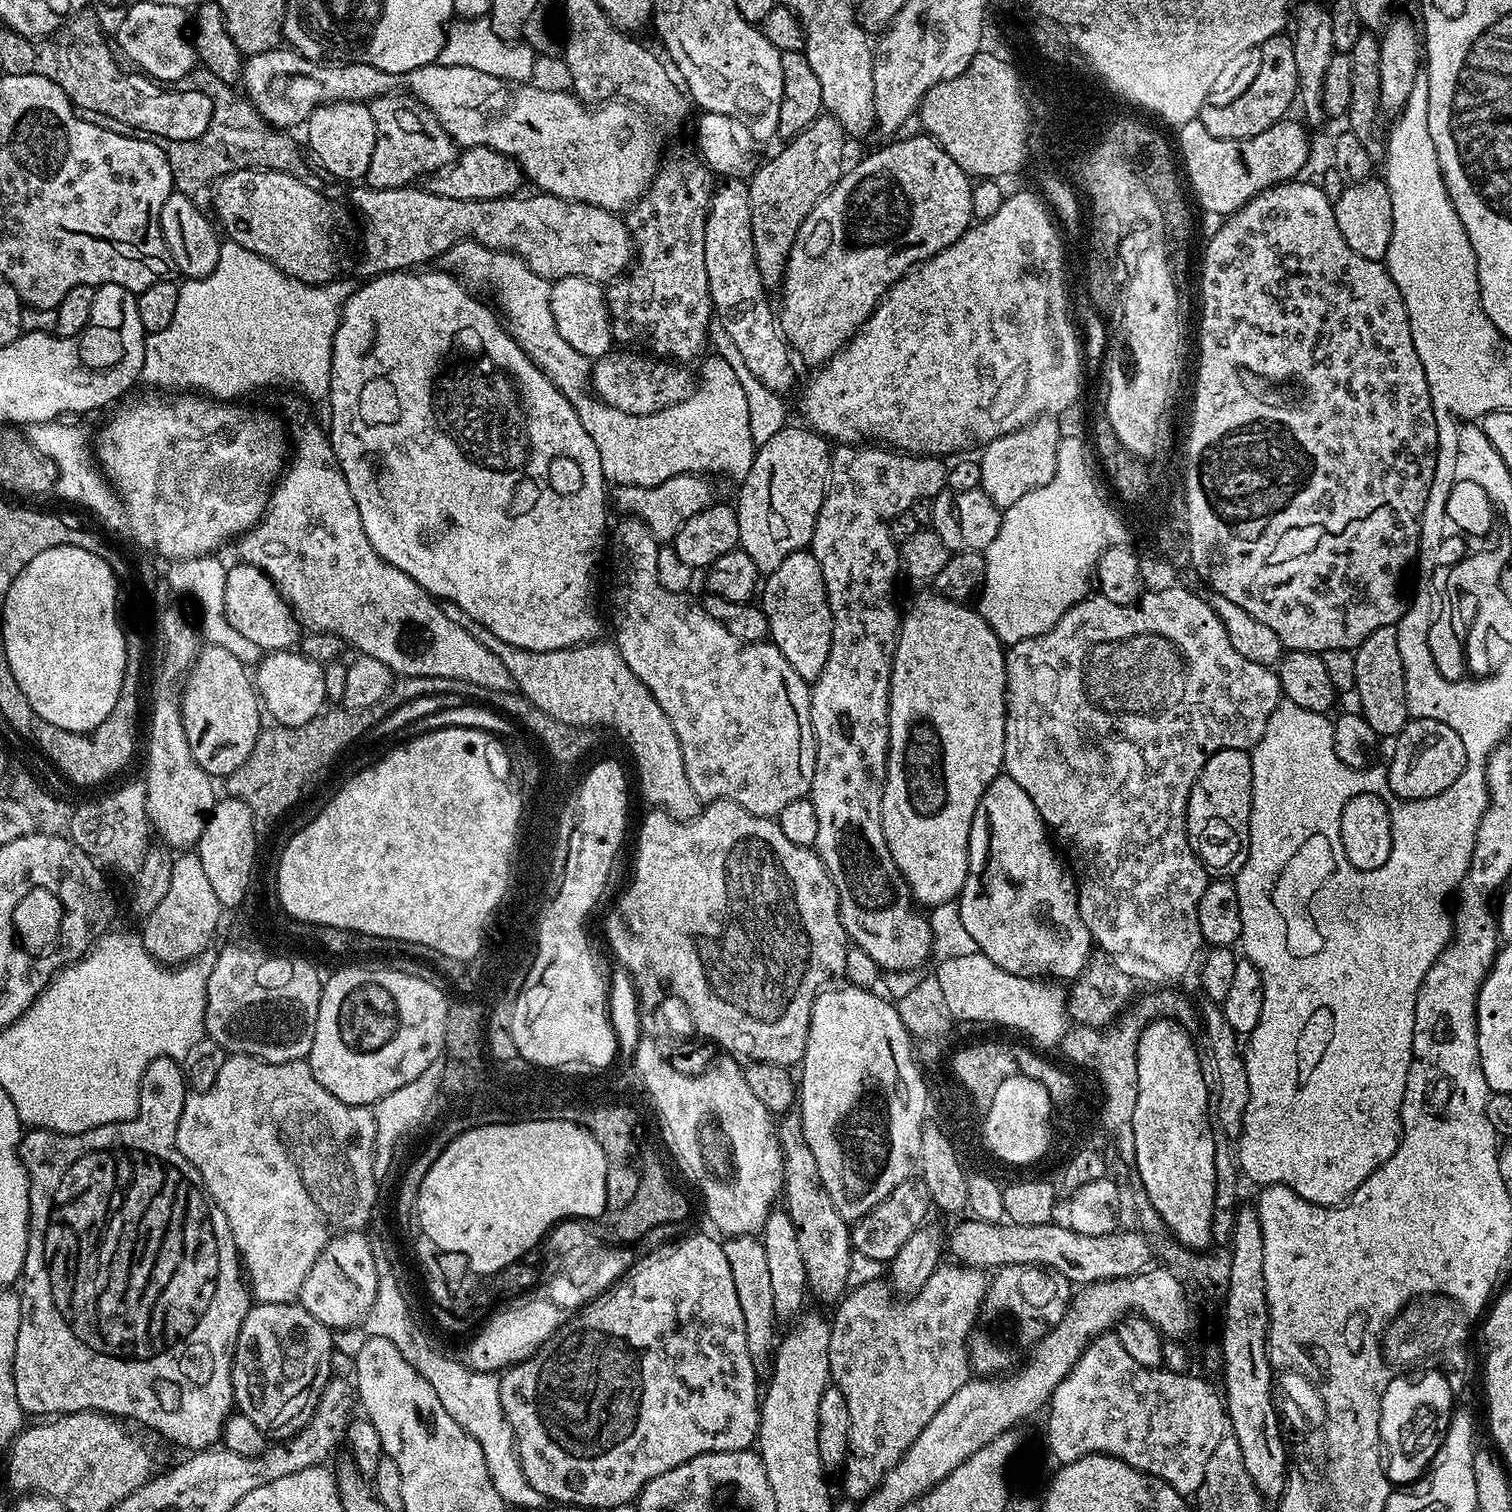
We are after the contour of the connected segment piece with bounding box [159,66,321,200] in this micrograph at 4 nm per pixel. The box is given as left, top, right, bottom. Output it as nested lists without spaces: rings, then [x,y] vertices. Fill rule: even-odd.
[[[197,66],[193,68],[190,74],[182,77],[178,84],[180,88],[189,88],[195,92],[204,92],[208,95],[212,99],[212,117],[210,118],[210,126],[206,130],[206,134],[202,134],[196,140],[159,141],[161,150],[164,151],[166,158],[170,162],[172,183],[175,191],[180,192],[186,198],[196,200],[203,194],[208,180],[216,182],[223,177],[229,176],[232,172],[246,170],[247,168],[255,168],[266,172],[285,172],[294,178],[298,178],[298,182],[302,182],[306,186],[314,189],[321,187],[320,180],[316,177],[317,169],[311,163],[308,165],[304,161],[304,156],[300,153],[300,148],[296,145],[295,138],[292,137],[293,133],[288,130],[274,128],[271,124],[266,123],[256,113],[256,108],[249,104],[247,99],[233,85],[222,82],[222,78],[218,78],[218,74],[210,74],[210,70],[206,70],[203,66]]]

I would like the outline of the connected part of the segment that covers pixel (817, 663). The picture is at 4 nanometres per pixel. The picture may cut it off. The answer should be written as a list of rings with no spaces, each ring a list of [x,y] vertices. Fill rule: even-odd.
[[[810,550],[795,552],[782,562],[782,566],[767,573],[762,580],[758,604],[768,619],[771,643],[784,655],[786,662],[790,662],[790,666],[798,670],[803,680],[814,682],[818,679],[830,654],[832,615],[824,589],[822,570],[815,560],[815,554]]]

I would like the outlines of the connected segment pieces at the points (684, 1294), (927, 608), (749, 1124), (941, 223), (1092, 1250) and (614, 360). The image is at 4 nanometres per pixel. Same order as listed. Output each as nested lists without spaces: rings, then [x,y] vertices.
[[[684,1234],[675,1242],[667,1244],[664,1248],[643,1253],[643,1255],[633,1263],[632,1267],[627,1269],[624,1275],[619,1277],[619,1279],[605,1291],[603,1296],[598,1296],[596,1299],[591,1300],[589,1304],[585,1304],[575,1315],[565,1321],[552,1337],[541,1345],[539,1351],[533,1353],[527,1360],[513,1364],[500,1376],[502,1410],[510,1422],[512,1433],[516,1435],[516,1452],[520,1455],[520,1465],[526,1474],[526,1478],[530,1482],[530,1486],[534,1486],[534,1490],[538,1490],[538,1494],[542,1494],[545,1501],[552,1502],[552,1500],[557,1500],[560,1504],[581,1504],[584,1508],[604,1508],[604,1510],[610,1510],[614,1506],[633,1503],[633,1501],[639,1497],[640,1491],[654,1478],[658,1478],[662,1474],[666,1474],[670,1470],[674,1470],[678,1466],[682,1466],[702,1454],[706,1454],[707,1452],[747,1452],[757,1443],[760,1435],[758,1388],[756,1392],[758,1373],[752,1361],[750,1350],[746,1346],[746,1322],[742,1322],[742,1306],[738,1306],[738,1290],[734,1290],[734,1274],[730,1274],[730,1262],[726,1262],[723,1243],[721,1243],[719,1239],[716,1241],[715,1238],[717,1239],[717,1237],[715,1235],[712,1236],[687,1236],[687,1234]]]
[[[931,594],[931,595],[932,595],[932,596],[920,596],[920,597],[918,597],[918,598],[917,598],[917,600],[916,600],[916,605],[914,605],[914,606],[913,606],[913,608],[912,608],[912,609],[910,609],[910,610],[909,610],[909,612],[908,612],[908,609],[907,609],[907,611],[905,611],[905,612],[904,612],[904,613],[903,613],[903,616],[902,616],[902,619],[901,619],[901,621],[900,621],[900,634],[899,634],[899,636],[897,636],[897,638],[896,638],[896,649],[895,649],[895,650],[894,650],[894,658],[893,658],[893,659],[892,659],[892,677],[891,677],[891,678],[890,678],[890,706],[889,706],[889,707],[888,707],[888,725],[889,725],[889,726],[890,726],[890,734],[889,734],[889,735],[888,735],[888,773],[887,773],[887,774],[886,774],[886,778],[885,778],[885,779],[884,779],[884,793],[883,793],[883,794],[882,794],[882,802],[881,802],[881,803],[880,803],[880,809],[881,809],[881,810],[882,810],[882,834],[886,834],[886,846],[890,846],[890,854],[891,854],[891,855],[892,855],[892,857],[893,857],[893,858],[894,858],[894,862],[895,862],[895,863],[896,863],[896,865],[897,865],[897,866],[898,866],[898,870],[899,870],[899,871],[900,871],[900,872],[901,872],[901,873],[902,873],[902,875],[904,875],[904,880],[905,880],[905,882],[906,882],[906,883],[908,883],[908,889],[910,889],[910,890],[911,890],[911,891],[912,891],[912,899],[913,899],[913,900],[915,900],[915,901],[916,901],[916,903],[917,903],[917,905],[920,905],[920,906],[925,906],[925,905],[924,905],[924,904],[929,904],[929,906],[930,906],[930,907],[932,907],[932,908],[936,908],[936,907],[938,907],[938,906],[939,906],[939,904],[948,904],[948,903],[950,903],[950,902],[951,902],[951,900],[952,900],[952,903],[953,903],[953,901],[955,901],[955,900],[956,900],[956,899],[957,899],[957,897],[959,897],[959,894],[960,894],[960,892],[961,892],[961,891],[962,891],[962,890],[963,890],[963,888],[964,888],[964,883],[965,883],[965,882],[966,882],[966,874],[967,874],[967,873],[968,873],[968,843],[969,843],[969,842],[970,842],[970,826],[971,826],[971,825],[972,825],[972,823],[973,823],[973,822],[974,822],[974,810],[978,810],[978,806],[979,806],[979,805],[980,805],[980,799],[982,799],[982,797],[984,797],[984,791],[985,791],[985,790],[986,790],[986,786],[990,786],[990,782],[991,782],[991,781],[992,781],[992,780],[993,780],[993,779],[994,779],[994,777],[996,777],[996,776],[998,776],[998,775],[1001,775],[1001,772],[1002,772],[1002,769],[1003,769],[1003,767],[1004,767],[1004,739],[1005,739],[1005,738],[1006,738],[1006,710],[1007,710],[1007,709],[1008,709],[1008,706],[1007,706],[1007,703],[1006,703],[1006,682],[1007,682],[1007,681],[1008,681],[1008,679],[1007,679],[1007,678],[1006,678],[1006,662],[1005,662],[1005,661],[1004,661],[1004,658],[1005,658],[1005,655],[1006,655],[1006,648],[1005,648],[1005,645],[1003,645],[1003,644],[1001,644],[1001,643],[1000,643],[1000,639],[999,639],[999,638],[998,638],[998,637],[997,637],[997,636],[996,636],[996,635],[995,635],[995,634],[994,634],[994,630],[990,630],[990,626],[989,626],[989,625],[988,625],[988,624],[987,624],[987,622],[986,622],[986,621],[985,621],[985,620],[984,620],[984,619],[983,619],[983,618],[981,618],[981,616],[980,616],[980,613],[979,613],[979,611],[977,611],[977,609],[976,609],[976,608],[975,608],[975,607],[972,607],[972,606],[969,606],[969,605],[968,605],[968,604],[959,604],[959,603],[958,603],[958,602],[954,602],[954,601],[953,601],[953,600],[948,600],[948,599],[946,599],[946,597],[945,597],[945,596],[941,596],[941,595],[939,595],[939,594]]]
[[[642,1038],[636,1047],[634,1064],[642,1070],[639,1081],[643,1091],[652,1099],[652,1108],[660,1119],[660,1136],[672,1151],[680,1172],[700,1191],[704,1208],[717,1228],[717,1233],[729,1236],[750,1236],[764,1231],[768,1213],[773,1211],[775,1200],[781,1199],[784,1190],[784,1155],[776,1133],[777,1121],[773,1113],[758,1102],[744,1077],[744,1068],[736,1058],[717,1059],[702,1076],[686,1077],[668,1068],[653,1051],[651,1043]]]
[[[927,134],[919,135],[920,136],[908,136],[905,140],[896,140],[893,144],[888,144],[885,148],[880,148],[877,152],[870,153],[865,160],[858,161],[849,172],[847,169],[847,171],[841,175],[840,181],[818,201],[814,206],[814,210],[810,210],[810,214],[802,222],[802,226],[794,238],[794,246],[788,255],[782,283],[778,288],[778,291],[780,291],[778,327],[789,349],[791,349],[799,359],[801,356],[806,363],[812,364],[811,366],[828,363],[828,361],[863,328],[864,323],[870,319],[873,310],[880,305],[880,300],[886,295],[888,289],[891,288],[893,284],[897,284],[897,282],[899,282],[906,273],[911,272],[917,264],[923,264],[924,261],[929,260],[930,257],[937,256],[942,249],[950,247],[954,242],[958,242],[958,238],[962,238],[962,234],[967,232],[973,223],[973,181],[970,179],[968,173],[962,170],[962,166],[958,166],[958,162],[954,162],[954,158],[950,158],[950,154],[946,154],[946,150],[942,150],[942,146],[938,141],[932,139],[932,137]]]
[[[967,1218],[947,1237],[946,1248],[961,1265],[981,1270],[999,1270],[1005,1264],[1039,1264],[1062,1274],[1069,1285],[1083,1286],[1099,1280],[1121,1280],[1136,1276],[1153,1263],[1154,1253],[1148,1237],[1139,1230],[1110,1234],[1078,1234],[1063,1223],[1049,1222],[1038,1226],[1022,1226],[1011,1222],[992,1223]]]
[[[616,350],[593,363],[592,388],[604,404],[626,414],[645,416],[684,401],[694,387],[694,378],[683,365],[658,362],[656,358],[632,350]]]

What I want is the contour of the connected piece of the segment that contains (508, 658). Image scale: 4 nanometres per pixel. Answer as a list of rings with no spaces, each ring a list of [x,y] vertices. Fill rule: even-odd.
[[[445,603],[443,610],[450,622],[458,622],[458,626],[478,638],[478,642],[482,642],[482,646],[486,646],[490,654],[499,658],[502,666],[510,670],[519,695],[536,708],[540,708],[560,724],[571,724],[585,730],[609,728],[610,731],[617,732],[628,743],[628,748],[636,759],[640,792],[644,795],[645,802],[652,804],[648,806],[665,812],[675,820],[693,820],[700,816],[702,802],[690,787],[690,778],[686,778],[678,734],[674,734],[674,726],[670,726],[666,710],[658,706],[648,687],[636,677],[630,666],[626,666],[615,643],[589,642],[578,644],[575,648],[535,652],[502,642],[498,634],[490,634],[490,630],[486,630],[482,622],[470,618],[470,614],[466,614],[466,610],[456,604]]]

